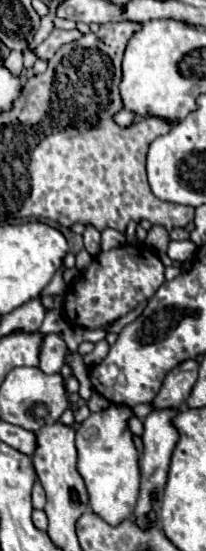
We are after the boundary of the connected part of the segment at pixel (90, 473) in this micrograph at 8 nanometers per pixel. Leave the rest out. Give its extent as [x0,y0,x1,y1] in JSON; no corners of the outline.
[76,405,140,525]

